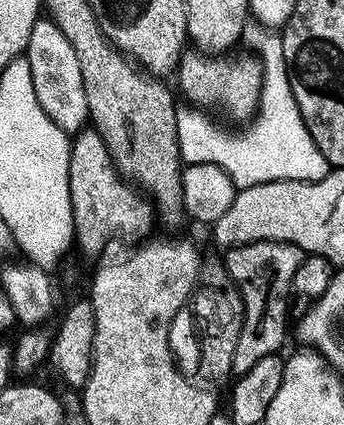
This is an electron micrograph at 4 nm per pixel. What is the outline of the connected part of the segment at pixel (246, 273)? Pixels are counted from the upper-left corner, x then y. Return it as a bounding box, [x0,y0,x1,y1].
[226,242,297,375]

